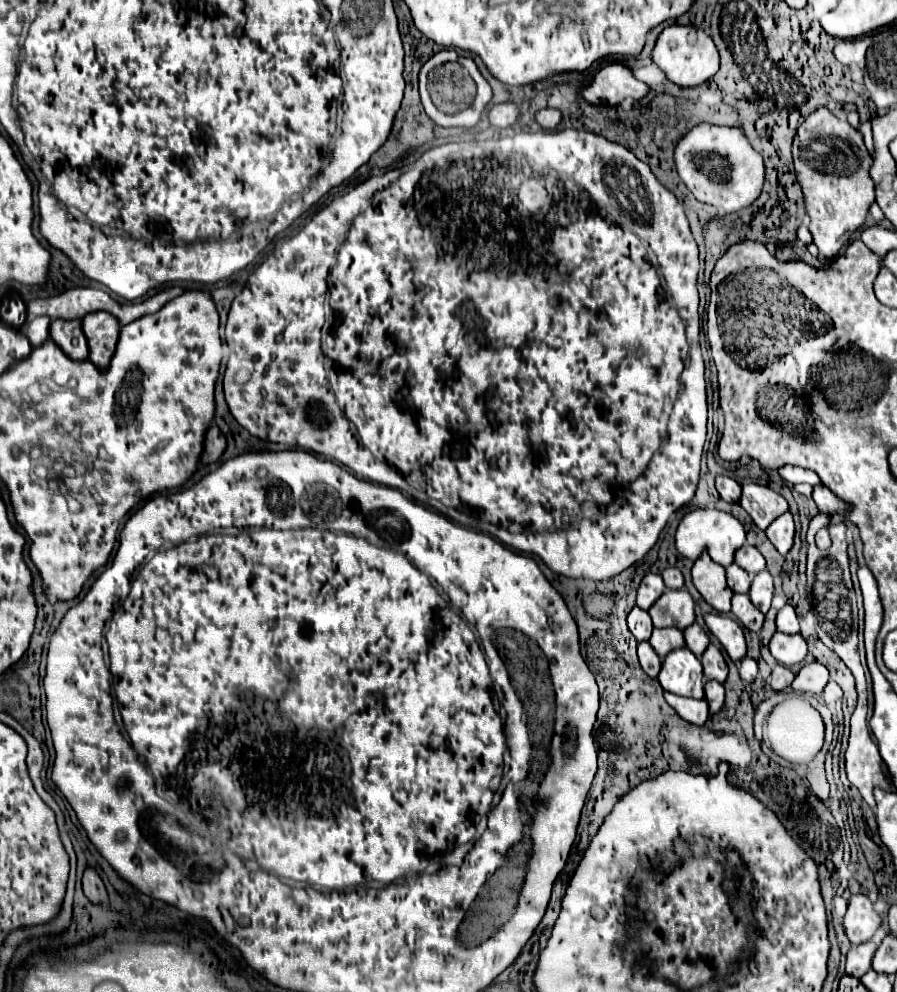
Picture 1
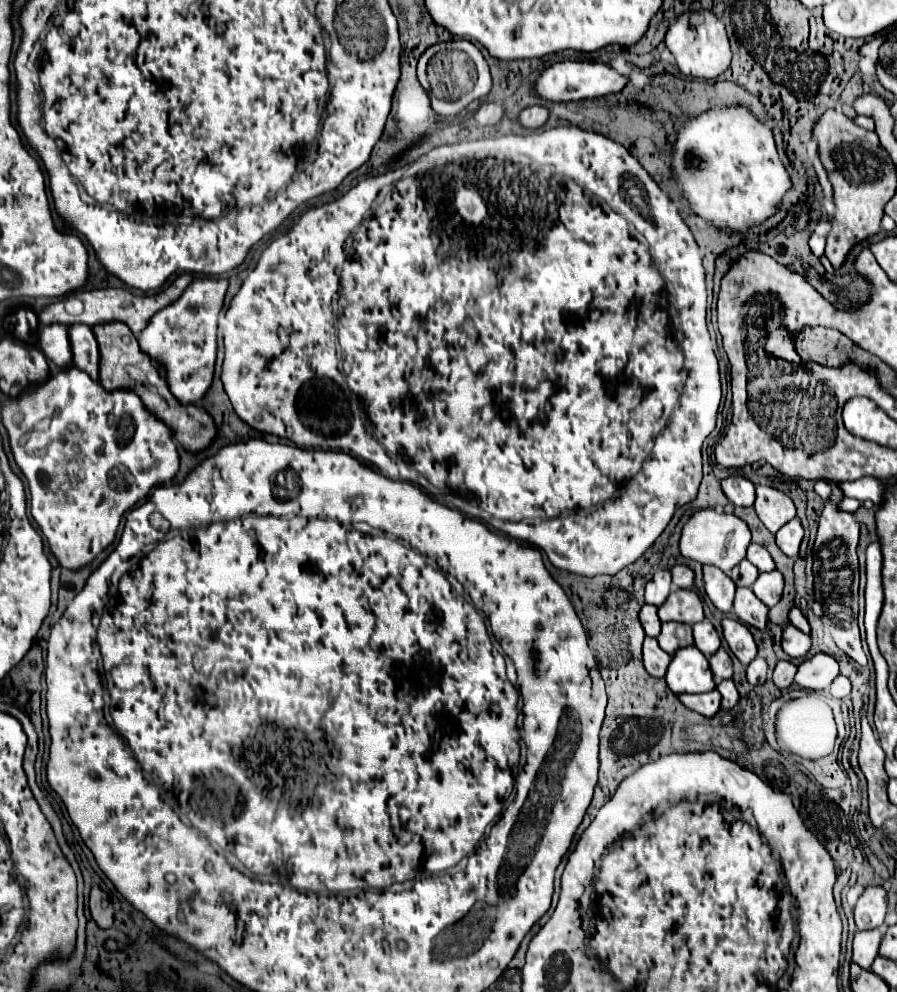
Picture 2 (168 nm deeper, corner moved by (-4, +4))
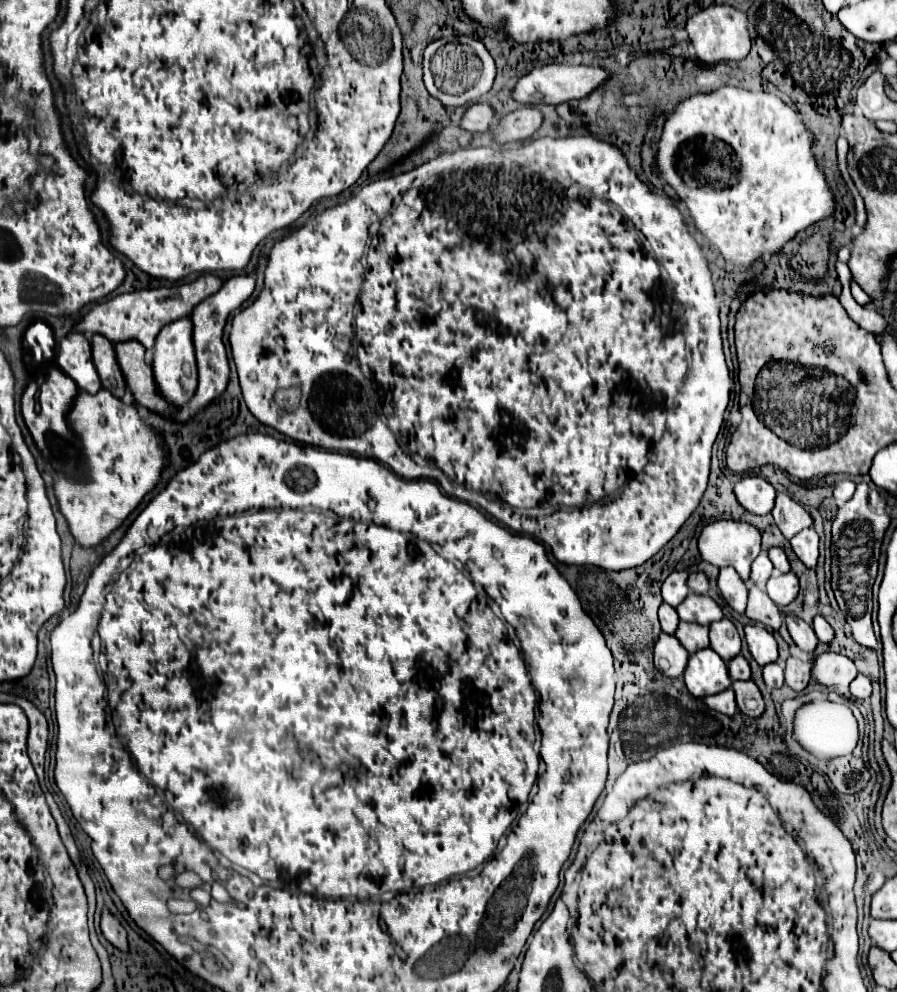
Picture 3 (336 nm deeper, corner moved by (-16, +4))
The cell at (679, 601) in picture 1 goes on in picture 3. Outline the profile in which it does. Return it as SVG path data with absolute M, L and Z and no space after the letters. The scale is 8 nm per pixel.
M690 592L684 602L676 608L680 620L696 622L696 624L710 624L722 618L722 608L708 596L708 594L694 594Z

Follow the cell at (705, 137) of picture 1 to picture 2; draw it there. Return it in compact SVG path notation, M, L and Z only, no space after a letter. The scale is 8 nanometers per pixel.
M724 106L710 108L698 116L690 116L678 128L676 140L672 144L676 148L674 162L670 164L672 176L678 182L684 200L690 210L700 216L704 222L714 226L718 232L742 232L746 234L752 226L766 222L770 216L778 212L778 206L784 194L792 188L790 176L778 156L776 142L772 136L772 126L768 122L758 120L748 106Z

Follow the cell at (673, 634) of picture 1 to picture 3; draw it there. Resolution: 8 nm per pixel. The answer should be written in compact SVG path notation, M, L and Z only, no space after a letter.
M680 622L674 636L680 640L680 644L682 644L690 654L694 654L694 652L710 646L710 642L708 642L708 626Z

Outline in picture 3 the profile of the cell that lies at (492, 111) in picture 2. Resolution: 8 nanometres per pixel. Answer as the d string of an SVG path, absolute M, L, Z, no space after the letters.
M472 104L462 116L460 126L468 132L486 132L494 118L496 118L496 112L490 104Z

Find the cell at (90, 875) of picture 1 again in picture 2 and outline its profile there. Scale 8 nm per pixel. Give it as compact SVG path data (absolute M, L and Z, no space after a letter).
M96 884L90 890L90 914L94 918L94 922L98 924L98 928L110 928L112 926L112 904L106 896L106 892L102 892Z

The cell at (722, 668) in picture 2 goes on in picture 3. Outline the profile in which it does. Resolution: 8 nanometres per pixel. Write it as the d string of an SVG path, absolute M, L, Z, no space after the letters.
M742 654L734 656L734 660L730 660L728 674L732 680L748 680L750 678L750 666Z

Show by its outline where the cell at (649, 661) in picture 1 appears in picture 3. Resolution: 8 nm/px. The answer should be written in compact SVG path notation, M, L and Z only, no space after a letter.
M660 634L656 646L654 646L654 666L670 678L682 676L686 664L688 664L688 652L684 646L670 634Z

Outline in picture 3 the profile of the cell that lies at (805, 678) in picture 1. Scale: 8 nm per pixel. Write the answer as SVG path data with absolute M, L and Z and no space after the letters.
M824 652L812 660L812 676L822 686L848 686L856 674L854 662L836 652Z

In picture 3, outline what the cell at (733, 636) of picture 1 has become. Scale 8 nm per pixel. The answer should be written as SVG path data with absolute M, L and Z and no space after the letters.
M744 626L744 636L746 636L746 644L748 644L748 650L750 650L752 658L760 666L766 666L766 664L778 660L776 640L766 628L762 628L762 626Z

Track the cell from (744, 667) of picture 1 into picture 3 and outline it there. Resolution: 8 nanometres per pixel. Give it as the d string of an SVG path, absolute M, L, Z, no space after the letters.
M768 664L764 668L764 682L766 682L766 686L772 686L772 688L780 686L782 684L782 668L778 664Z

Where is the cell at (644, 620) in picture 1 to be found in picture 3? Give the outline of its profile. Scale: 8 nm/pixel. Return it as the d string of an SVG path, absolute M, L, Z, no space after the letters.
M662 604L660 610L658 610L658 620L660 620L660 626L666 634L674 634L676 632L676 626L678 626L678 614L672 606L668 604Z

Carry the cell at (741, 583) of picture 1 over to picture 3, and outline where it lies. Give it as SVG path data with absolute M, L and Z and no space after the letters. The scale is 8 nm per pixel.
M760 552L758 554L758 558L752 562L752 572L750 572L750 582L752 584L756 584L758 588L762 588L764 590L764 584L766 584L766 580L770 578L770 574L772 574L772 562L768 560L768 556L764 554L764 552Z

